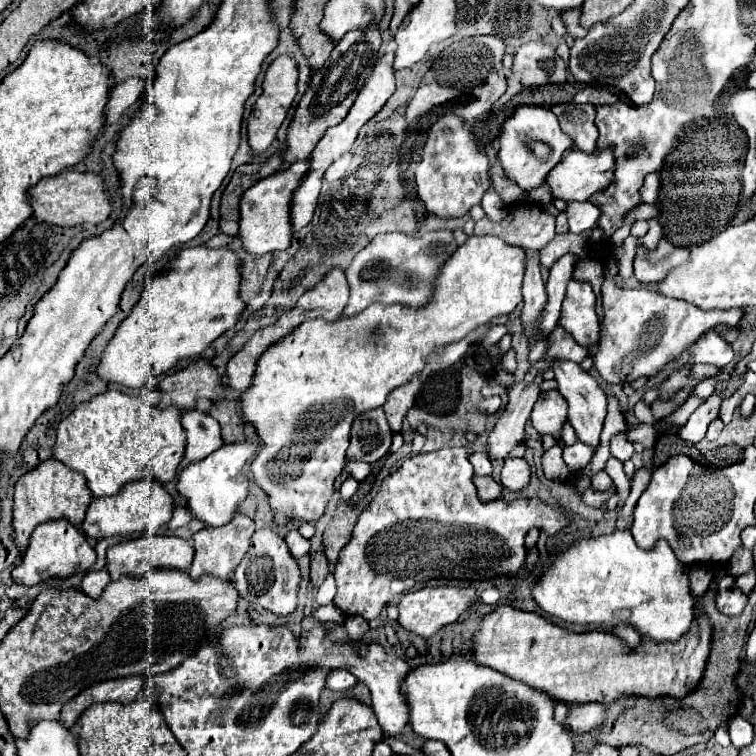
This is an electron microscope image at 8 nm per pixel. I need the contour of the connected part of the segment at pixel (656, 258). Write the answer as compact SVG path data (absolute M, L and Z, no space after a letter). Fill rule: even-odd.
M662 239L656 249L648 249L644 245L638 245L636 257L634 257L634 277L640 283L654 285L658 283L670 269L682 265L688 261L688 249L676 247Z

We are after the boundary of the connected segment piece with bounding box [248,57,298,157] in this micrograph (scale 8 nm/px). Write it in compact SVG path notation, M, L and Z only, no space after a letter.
M278 57L272 61L272 65L268 67L264 81L262 81L262 95L258 97L252 115L248 117L248 145L250 145L250 155L260 155L264 153L270 143L276 137L278 127L282 125L286 111L290 109L294 97L296 97L296 81L298 81L298 71L296 71L296 63L290 57Z

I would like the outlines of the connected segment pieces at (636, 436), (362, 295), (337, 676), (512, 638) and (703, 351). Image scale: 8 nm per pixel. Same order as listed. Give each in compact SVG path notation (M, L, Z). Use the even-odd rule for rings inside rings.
M636 423L632 429L626 429L624 433L626 437L630 437L630 441L644 445L644 449L650 449L656 441L656 427L648 423Z
M446 229L430 231L422 237L410 237L406 233L386 233L376 235L368 247L364 247L346 269L346 279L350 285L350 301L344 317L354 317L362 313L372 303L392 305L400 303L412 309L424 309L430 305L434 295L434 283L442 265L458 249L454 233Z
M334 669L326 675L326 689L344 691L356 683L356 677L348 669Z
M498 605L492 613L484 615L478 631L472 637L472 661L478 665L486 665L498 673L506 673L506 677L514 681L522 681L532 689L542 689L542 693L554 697L556 701L566 703L610 703L624 695L642 695L642 697L684 697L688 691L696 687L702 677L708 651L710 651L710 625L706 619L694 621L690 631L674 643L656 643L652 639L642 639L636 649L630 649L622 639L614 637L608 631L588 631L588 633L572 633L566 631L542 615L514 609L510 605Z
M706 333L700 339L700 345L698 345L698 361L700 363L722 365L722 363L732 361L732 357L734 357L734 351L732 351L730 343L726 343L716 333Z

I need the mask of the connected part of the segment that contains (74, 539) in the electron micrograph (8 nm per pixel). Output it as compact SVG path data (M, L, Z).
M64 519L50 521L34 529L30 545L22 555L22 563L12 571L12 579L22 585L36 585L48 577L66 577L72 573L88 571L94 565L94 561L96 561L96 551L76 525L70 525Z

